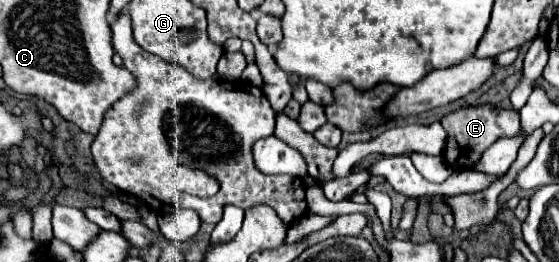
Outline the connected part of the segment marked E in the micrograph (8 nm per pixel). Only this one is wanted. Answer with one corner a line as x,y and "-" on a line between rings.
490,103
478,105
478,107
464,107
454,113
448,113
442,117
442,127
448,133
446,147
444,147
444,159
452,169
468,169
474,167
476,161
482,157
482,153
500,137
518,137
520,135
520,115
514,109
498,109

